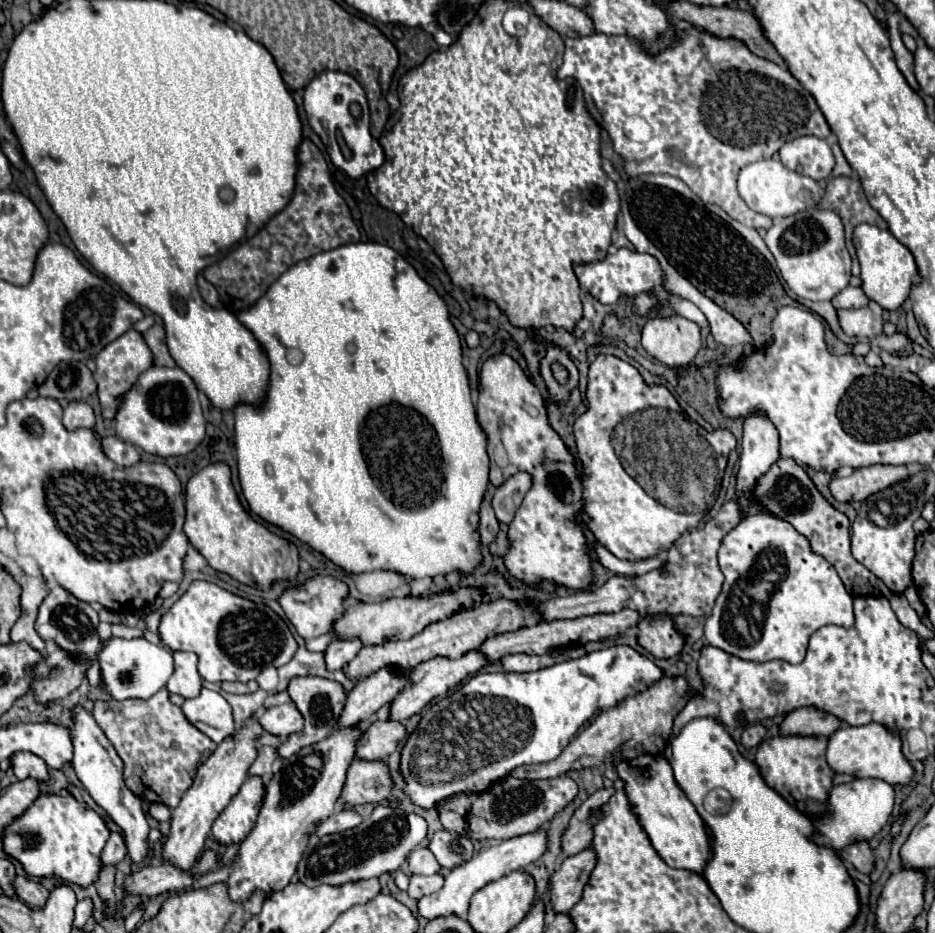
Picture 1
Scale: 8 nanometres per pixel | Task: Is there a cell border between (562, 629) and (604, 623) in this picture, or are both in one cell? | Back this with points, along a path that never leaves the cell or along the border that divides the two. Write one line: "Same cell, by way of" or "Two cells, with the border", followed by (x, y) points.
Same cell, by way of (583, 625)

